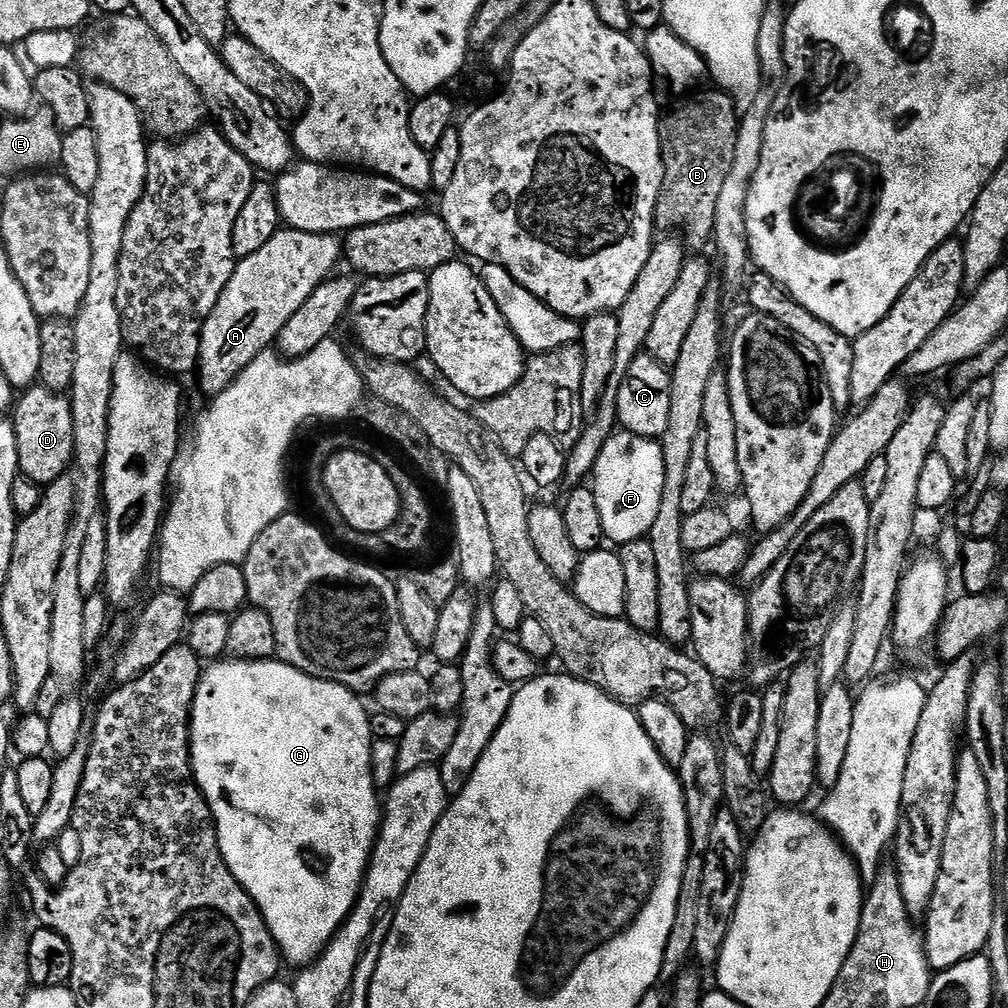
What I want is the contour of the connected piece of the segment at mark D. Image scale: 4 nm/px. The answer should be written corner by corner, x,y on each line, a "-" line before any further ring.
41,383
23,389
14,405
11,422
18,438
20,475
38,485
47,486
73,467
76,455
74,414
71,399
65,393
55,392

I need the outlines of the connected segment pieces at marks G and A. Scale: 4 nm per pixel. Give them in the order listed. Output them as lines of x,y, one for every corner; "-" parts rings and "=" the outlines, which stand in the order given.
231,658
221,659
219,662
213,663
212,668
203,673
200,678
200,685
196,688
196,697
192,703
192,738
190,747
192,749
192,775
200,791
204,793
204,797
208,799
208,805
212,811
212,818
216,826
216,837
220,839
220,853
224,856
224,861
229,870
234,874
234,878
245,890
250,894
250,898
260,907
260,912
264,916
266,926
270,930
270,934
275,938
276,945
280,948
280,955
285,961
288,960
295,966
307,966
328,948
328,943
336,937
336,933
346,921
348,916
354,910
354,906
360,897
360,889
364,886
364,876
368,872
368,863
372,861
372,851
376,845
376,837
380,834
380,822
382,819
382,796
378,791
375,782
372,780
371,770
371,750
374,737
372,734
372,722
370,719
369,709
364,709
364,704
359,695
352,689
342,686
333,680
319,680
310,674
306,674
302,670
298,670
289,664
283,664
278,658
270,660
234,660
=
287,226
281,227
280,231
274,234
274,238
270,238
270,242
266,242
266,246
262,246
262,250
254,250
254,254
237,259
234,274
230,274
230,282
226,282
226,290
222,290
222,298
218,298
218,306
214,306
214,310
210,310
210,318
206,318
206,322
202,326
198,377
200,376
200,388
205,392
205,397
211,398
225,392
239,378
242,370
246,370
246,366
250,366
250,362
254,362
254,358
258,358
258,354
269,351
275,345
276,336
282,330
282,326
286,326
286,322
290,322
292,315
302,307
302,302
306,302
306,298
310,298
310,294
314,294
314,290
318,290
318,286
337,271
336,263
341,263
341,260
342,240
339,235
303,232

